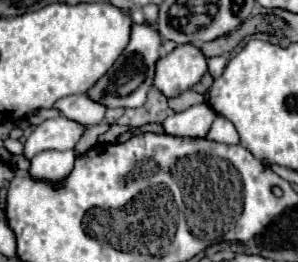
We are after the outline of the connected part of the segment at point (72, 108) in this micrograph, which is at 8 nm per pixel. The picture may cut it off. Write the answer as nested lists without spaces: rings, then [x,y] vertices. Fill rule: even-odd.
[[[74,94],[74,96],[66,96],[62,100],[58,100],[54,104],[54,108],[60,112],[60,116],[74,120],[82,126],[92,126],[92,124],[100,124],[106,112],[106,106],[90,100],[86,94]]]

